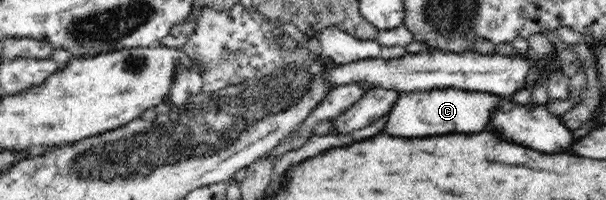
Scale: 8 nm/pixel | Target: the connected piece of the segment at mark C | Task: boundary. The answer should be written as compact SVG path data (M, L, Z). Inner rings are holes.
M434 89L401 93L394 108L388 112L388 121L382 129L386 135L402 138L440 137L446 134L476 134L487 131L494 114L510 96L480 91Z

